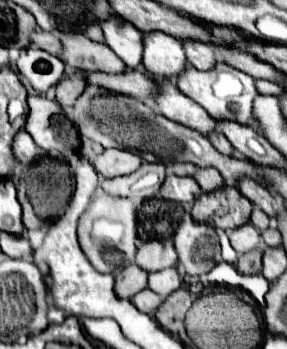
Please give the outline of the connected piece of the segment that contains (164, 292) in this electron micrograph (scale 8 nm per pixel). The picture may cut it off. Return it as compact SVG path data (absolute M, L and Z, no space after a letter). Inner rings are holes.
M170 267L170 269L162 269L158 273L150 273L148 275L148 287L154 293L158 293L162 299L166 299L170 293L184 287L184 281L180 279L180 273L174 267Z

